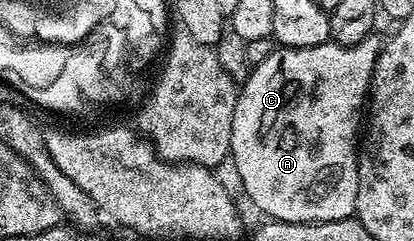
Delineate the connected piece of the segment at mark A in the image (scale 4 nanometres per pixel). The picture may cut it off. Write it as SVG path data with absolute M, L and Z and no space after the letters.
M373 34L353 48L343 48L340 44L319 44L309 48L281 48L274 50L274 58L284 58L286 74L294 84L302 86L302 94L310 94L310 110L292 110L288 114L286 136L290 142L284 142L280 136L274 140L268 138L260 144L256 130L248 122L244 124L244 104L248 94L238 94L234 106L234 126L232 127L232 150L230 158L242 174L243 195L249 196L262 211L265 217L285 224L325 224L335 220L349 219L356 211L358 198L358 133L362 128L360 111L365 111L366 101L372 86L372 71L376 59L380 56L382 40Z

